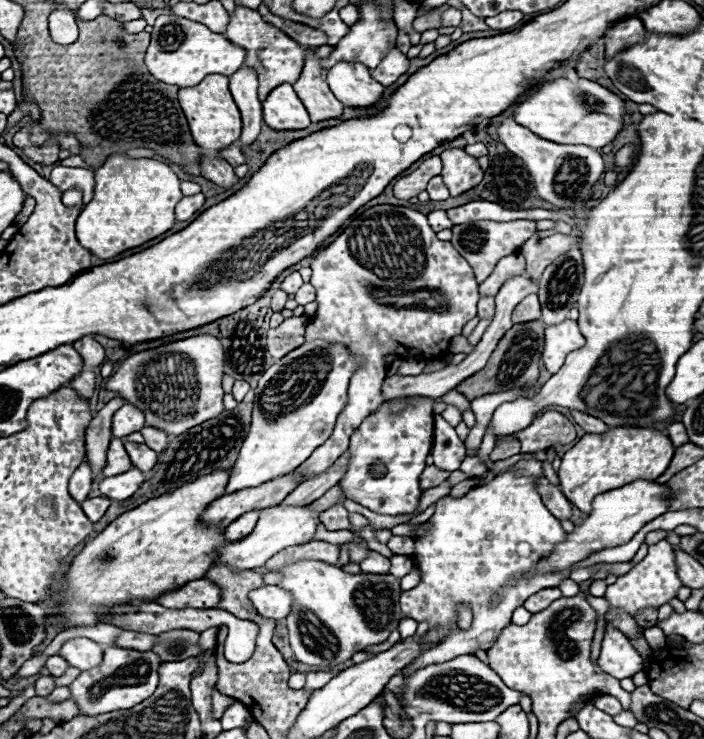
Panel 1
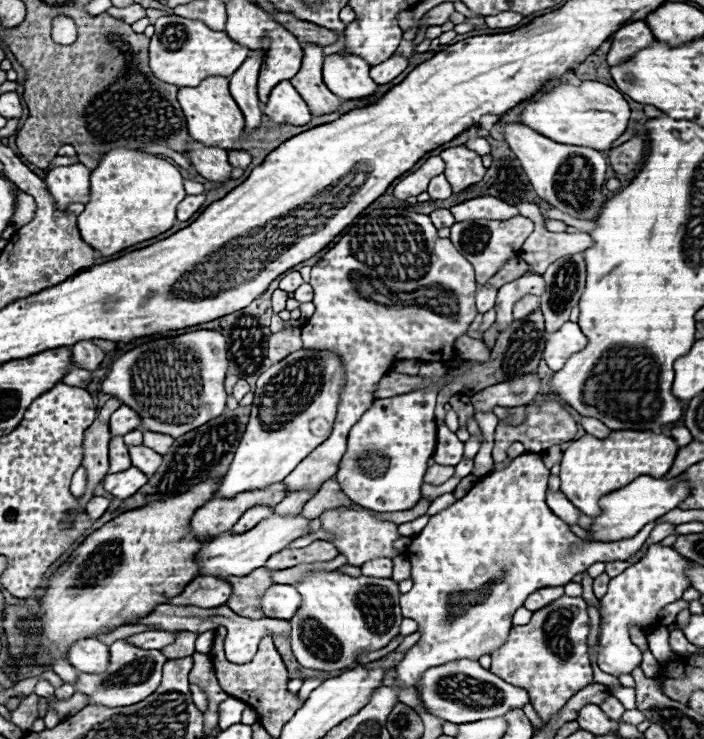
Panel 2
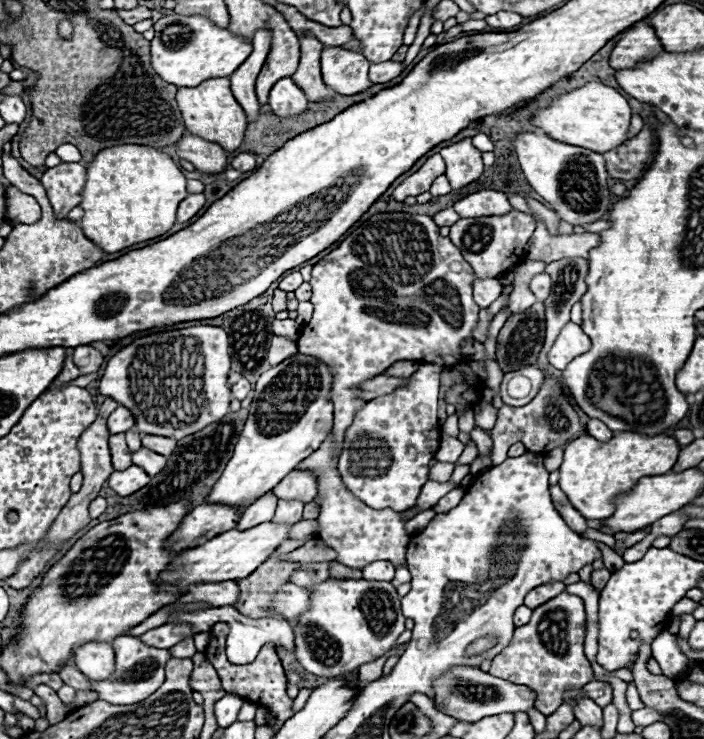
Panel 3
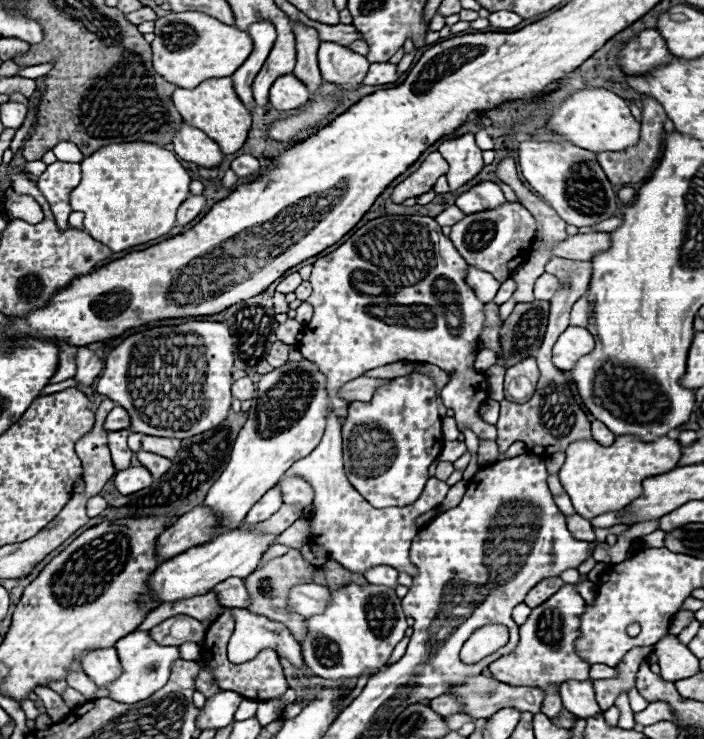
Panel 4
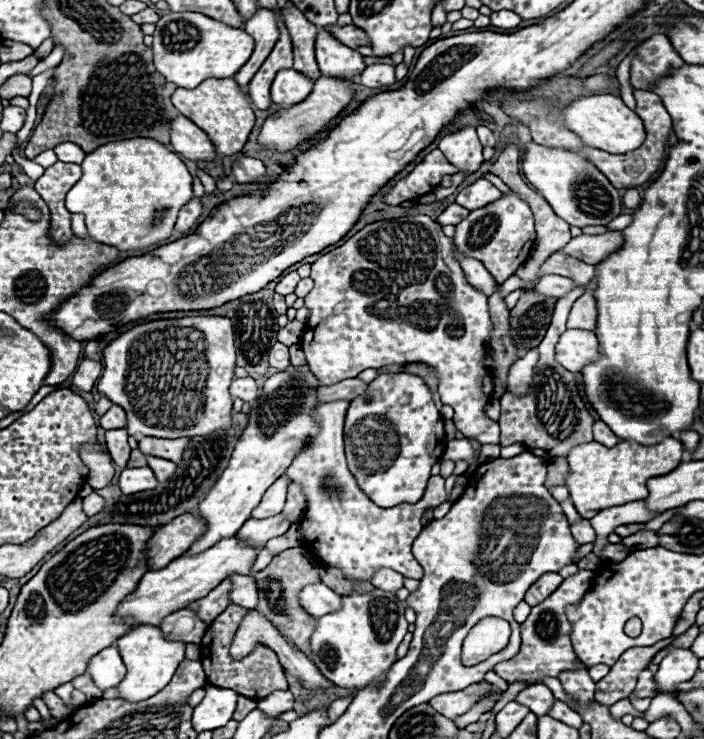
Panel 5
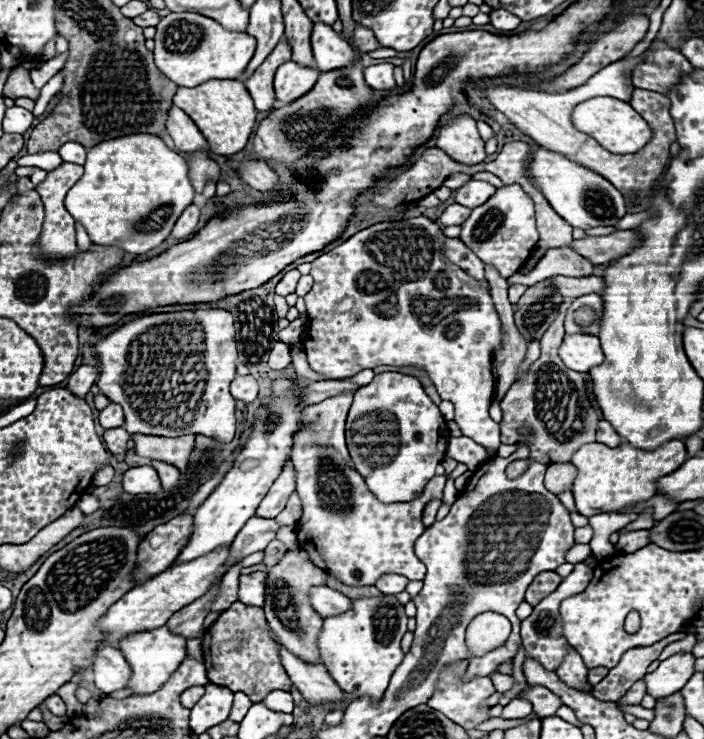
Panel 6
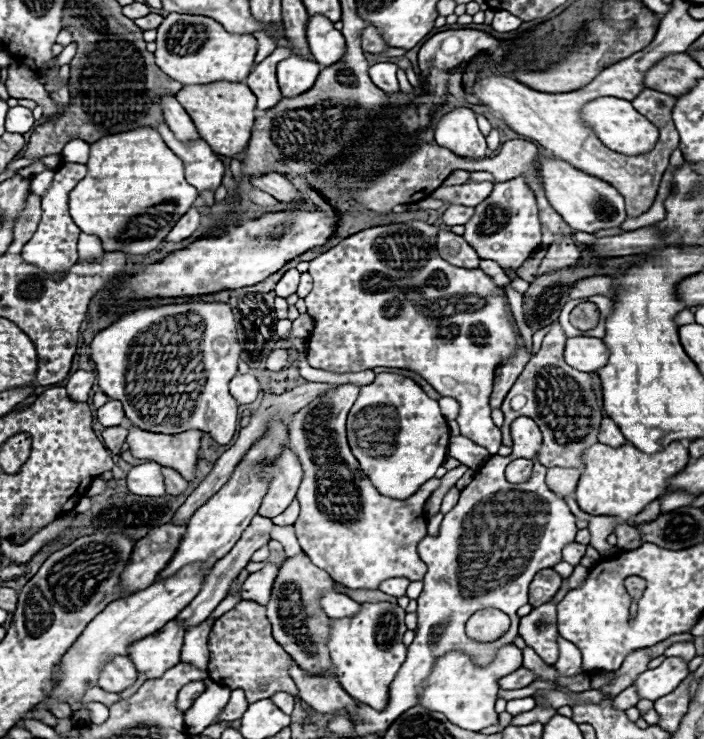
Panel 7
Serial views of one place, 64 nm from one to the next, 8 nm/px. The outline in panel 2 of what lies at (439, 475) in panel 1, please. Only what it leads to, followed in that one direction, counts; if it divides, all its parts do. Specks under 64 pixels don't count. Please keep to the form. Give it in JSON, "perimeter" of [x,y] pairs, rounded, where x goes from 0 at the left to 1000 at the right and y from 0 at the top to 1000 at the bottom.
{"perimeter":[[[614,628],[614,631],[605,636],[605,641],[602,641],[602,652],[622,658],[622,655],[634,652],[642,641],[645,641],[645,633],[642,633],[642,631],[622,631],[622,628]]]}

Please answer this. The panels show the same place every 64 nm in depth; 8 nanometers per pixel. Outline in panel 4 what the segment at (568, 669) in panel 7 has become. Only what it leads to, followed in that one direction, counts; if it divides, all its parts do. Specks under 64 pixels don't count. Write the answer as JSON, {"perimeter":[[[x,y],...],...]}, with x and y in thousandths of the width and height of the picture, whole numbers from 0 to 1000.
{"perimeter":[[[801,923],[795,928],[795,942],[801,955],[818,969],[818,972],[841,972],[841,966],[852,966],[852,958],[844,947],[844,934],[841,923]]]}

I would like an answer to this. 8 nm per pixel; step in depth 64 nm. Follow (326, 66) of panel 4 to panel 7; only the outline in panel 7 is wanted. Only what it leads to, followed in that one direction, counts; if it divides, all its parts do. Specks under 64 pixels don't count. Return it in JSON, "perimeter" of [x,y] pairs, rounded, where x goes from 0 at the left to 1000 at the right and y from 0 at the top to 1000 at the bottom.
{"perimeter":[[[449,19],[438,27],[438,60],[440,60],[440,70],[446,73],[446,81],[455,84],[455,89],[472,89],[474,84],[480,84],[489,76],[491,68],[491,57],[489,49],[474,38],[474,32],[457,22]]]}

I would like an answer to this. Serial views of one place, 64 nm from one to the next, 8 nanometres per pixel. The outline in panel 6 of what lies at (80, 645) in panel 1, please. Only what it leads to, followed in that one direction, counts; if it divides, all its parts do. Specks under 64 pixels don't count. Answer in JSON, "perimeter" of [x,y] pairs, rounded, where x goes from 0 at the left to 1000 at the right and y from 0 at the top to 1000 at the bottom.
{"perimeter":[[[151,874],[139,880],[131,899],[131,909],[134,909],[136,931],[153,939],[153,936],[176,931],[188,907],[168,877]]]}

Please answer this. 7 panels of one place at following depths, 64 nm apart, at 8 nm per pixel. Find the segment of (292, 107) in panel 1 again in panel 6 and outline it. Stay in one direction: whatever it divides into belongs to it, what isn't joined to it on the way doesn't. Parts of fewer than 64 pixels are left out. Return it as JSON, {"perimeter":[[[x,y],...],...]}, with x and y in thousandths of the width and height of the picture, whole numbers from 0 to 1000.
{"perimeter":[[[420,84],[401,87],[392,95],[392,106],[389,106],[392,135],[398,135],[403,141],[418,138],[420,133],[426,133],[438,122],[443,122],[452,103],[455,103],[455,97],[446,92],[429,92]]]}

